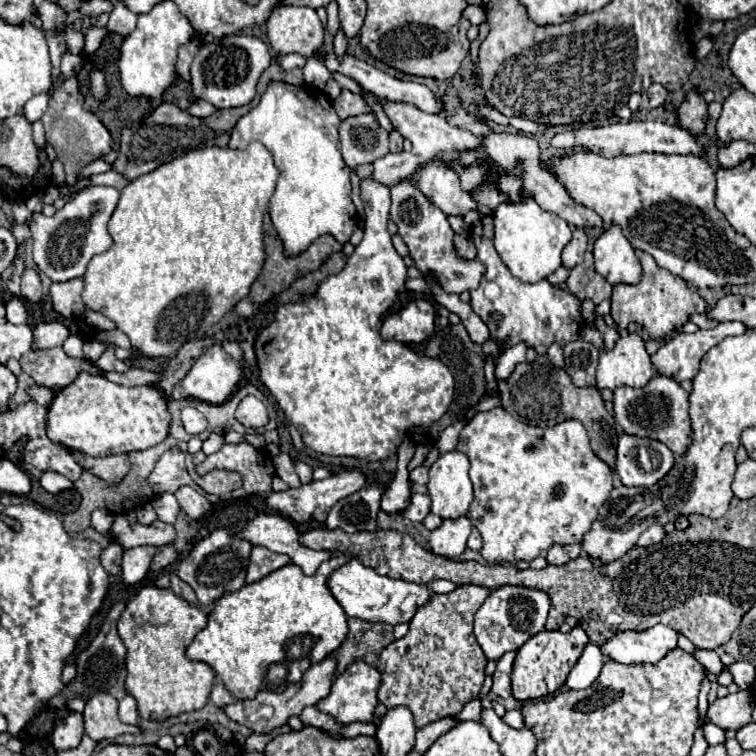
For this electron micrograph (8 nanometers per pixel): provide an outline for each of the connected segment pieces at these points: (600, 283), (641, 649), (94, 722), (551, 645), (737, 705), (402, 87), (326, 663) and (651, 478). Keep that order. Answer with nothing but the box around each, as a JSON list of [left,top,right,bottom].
[[565,250,613,304],[599,624,677,664],[83,692,141,742],[511,626,589,700],[707,690,755,730],[325,54,443,114],[225,656,335,734],[617,434,673,488]]

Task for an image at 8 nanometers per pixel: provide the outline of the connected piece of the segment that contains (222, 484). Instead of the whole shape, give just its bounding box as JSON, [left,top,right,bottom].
[185,456,243,494]

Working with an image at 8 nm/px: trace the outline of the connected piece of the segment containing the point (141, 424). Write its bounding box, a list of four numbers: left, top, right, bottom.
[47,372,169,456]

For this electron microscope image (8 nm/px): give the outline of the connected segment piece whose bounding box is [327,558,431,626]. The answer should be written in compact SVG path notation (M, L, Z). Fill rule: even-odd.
M351 558L347 564L331 572L331 576L327 578L327 586L347 616L361 618L367 622L387 622L393 626L401 622L409 622L415 610L421 604L427 604L431 596L427 586L381 576L373 568L363 566L357 558Z

